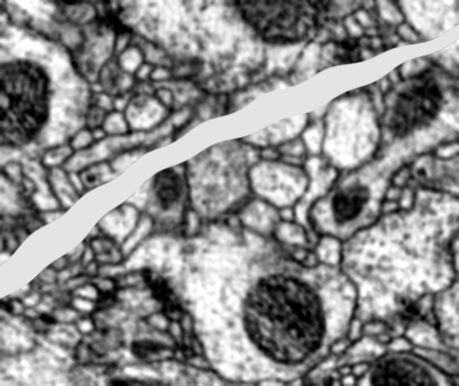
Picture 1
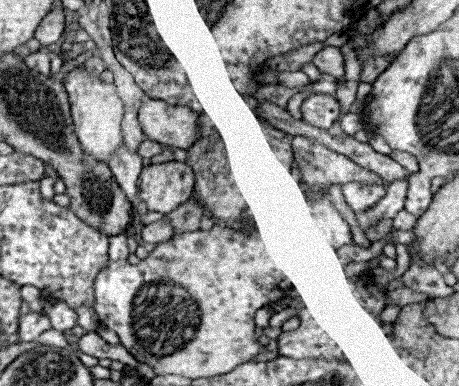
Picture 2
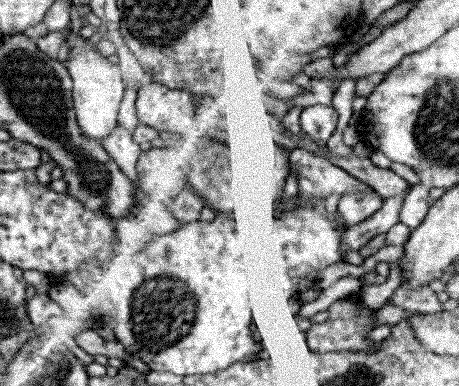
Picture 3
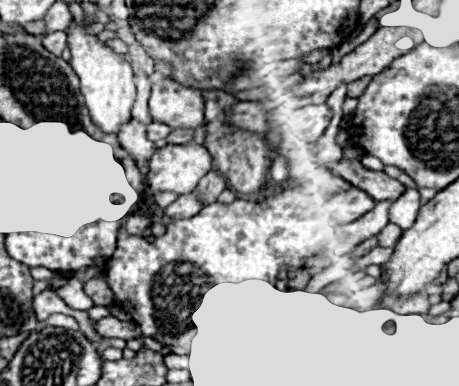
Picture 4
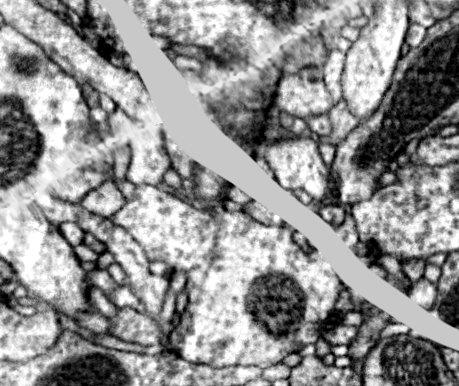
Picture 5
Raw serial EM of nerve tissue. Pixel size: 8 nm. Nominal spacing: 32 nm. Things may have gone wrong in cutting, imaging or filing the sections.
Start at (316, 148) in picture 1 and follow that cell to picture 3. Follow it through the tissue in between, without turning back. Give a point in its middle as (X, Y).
(126, 113)

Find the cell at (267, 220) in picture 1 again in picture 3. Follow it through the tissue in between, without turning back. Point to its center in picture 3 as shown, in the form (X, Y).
(186, 209)

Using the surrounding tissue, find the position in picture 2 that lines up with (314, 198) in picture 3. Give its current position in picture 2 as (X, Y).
(320, 182)

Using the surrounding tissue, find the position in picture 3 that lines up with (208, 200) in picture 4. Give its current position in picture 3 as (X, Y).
(188, 216)

